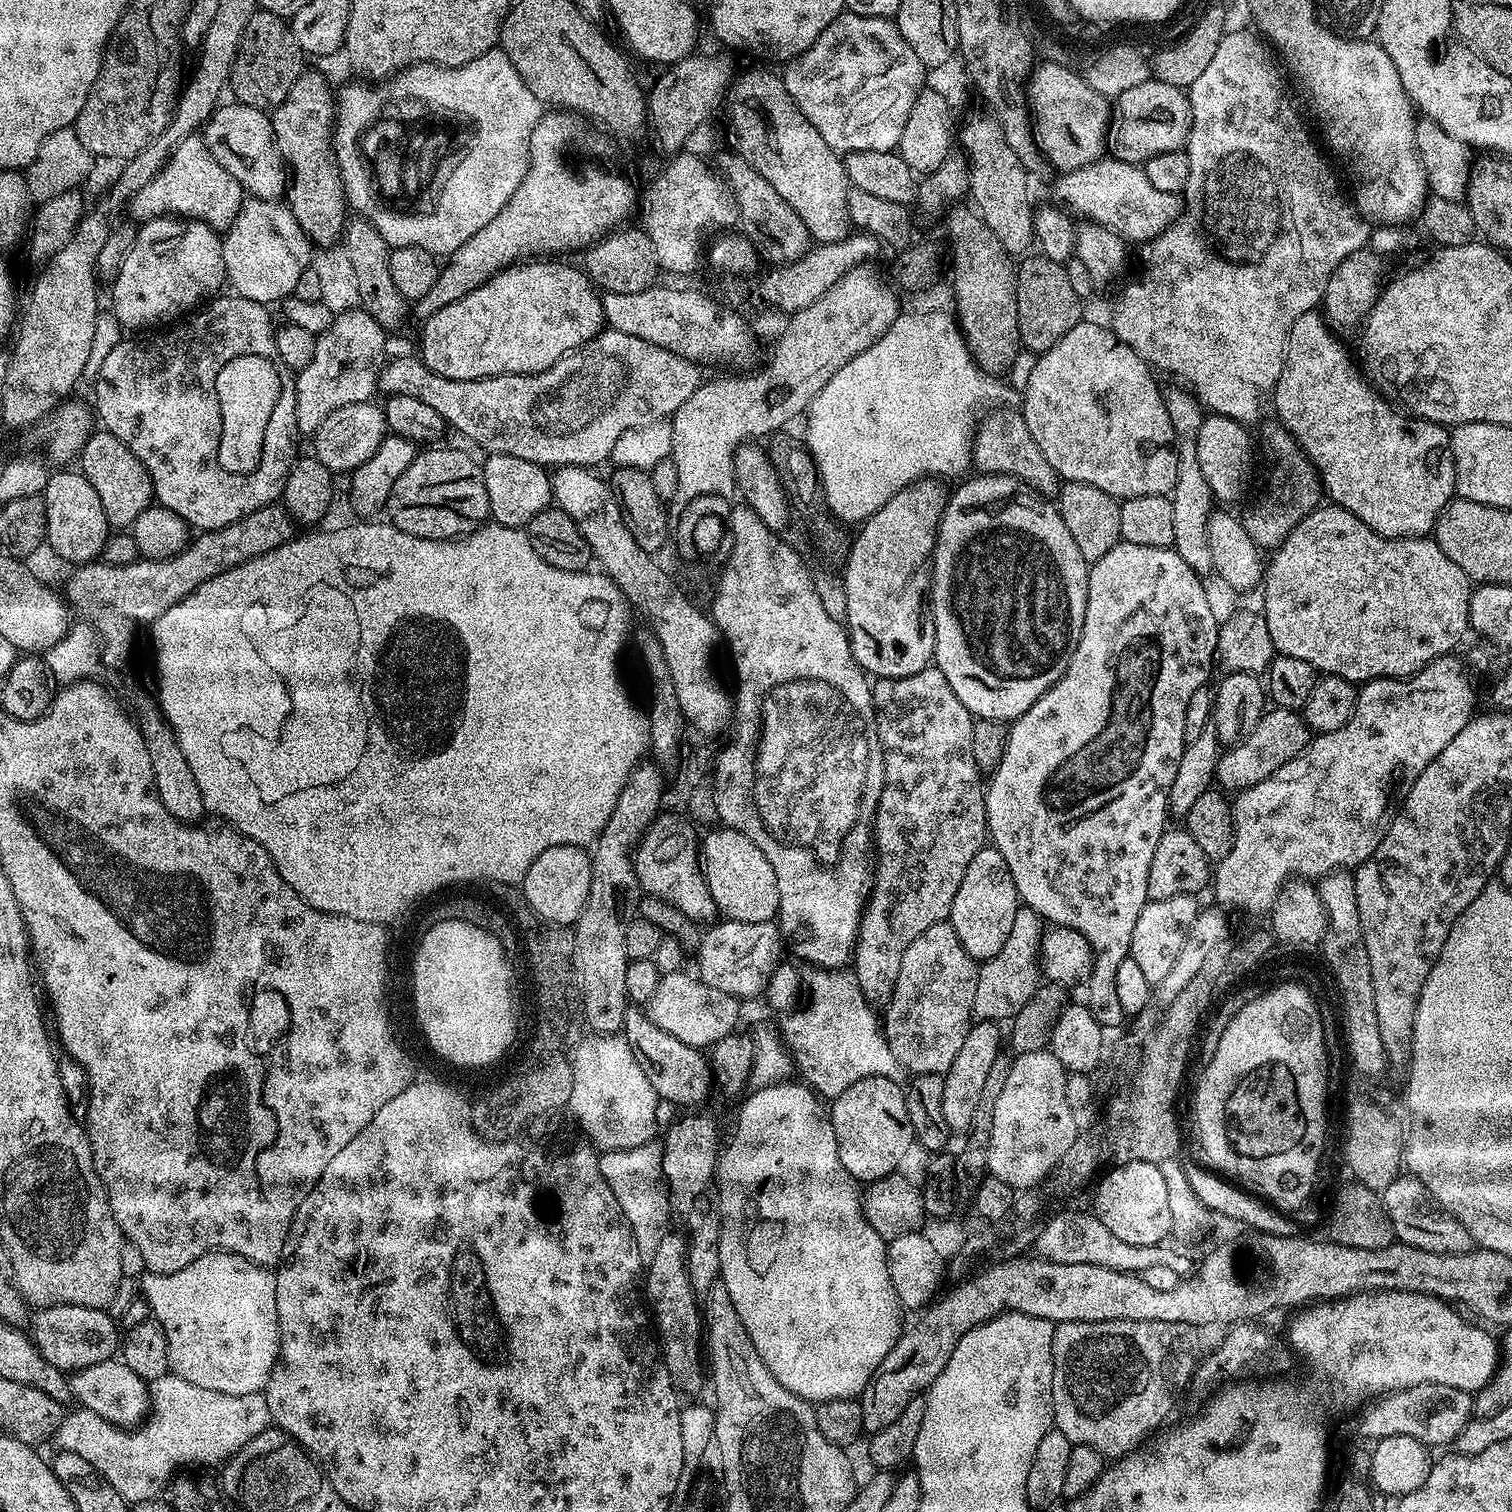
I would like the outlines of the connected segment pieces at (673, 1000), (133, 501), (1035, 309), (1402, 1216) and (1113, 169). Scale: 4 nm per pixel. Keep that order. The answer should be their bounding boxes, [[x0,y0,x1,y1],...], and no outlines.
[[646,970,742,1050],[78,430,153,529],[1016,254,1084,354],[1382,1174,1474,1254],[1058,158,1184,242]]

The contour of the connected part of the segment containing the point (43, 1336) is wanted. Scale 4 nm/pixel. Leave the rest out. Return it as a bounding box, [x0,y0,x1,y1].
[30,1304,122,1374]

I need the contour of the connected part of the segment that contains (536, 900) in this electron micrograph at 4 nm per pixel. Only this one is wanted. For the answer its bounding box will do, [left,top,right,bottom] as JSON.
[526,846,592,925]

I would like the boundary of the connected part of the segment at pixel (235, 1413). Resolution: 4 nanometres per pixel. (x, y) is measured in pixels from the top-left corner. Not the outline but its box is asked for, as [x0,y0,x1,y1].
[50,1372,271,1505]

